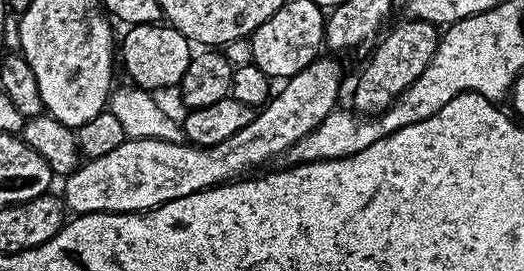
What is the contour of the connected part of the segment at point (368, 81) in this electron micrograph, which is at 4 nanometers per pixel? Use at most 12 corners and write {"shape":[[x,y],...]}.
{"shape":[[407,19],[374,44],[350,106],[382,115],[409,89],[441,38]]}

